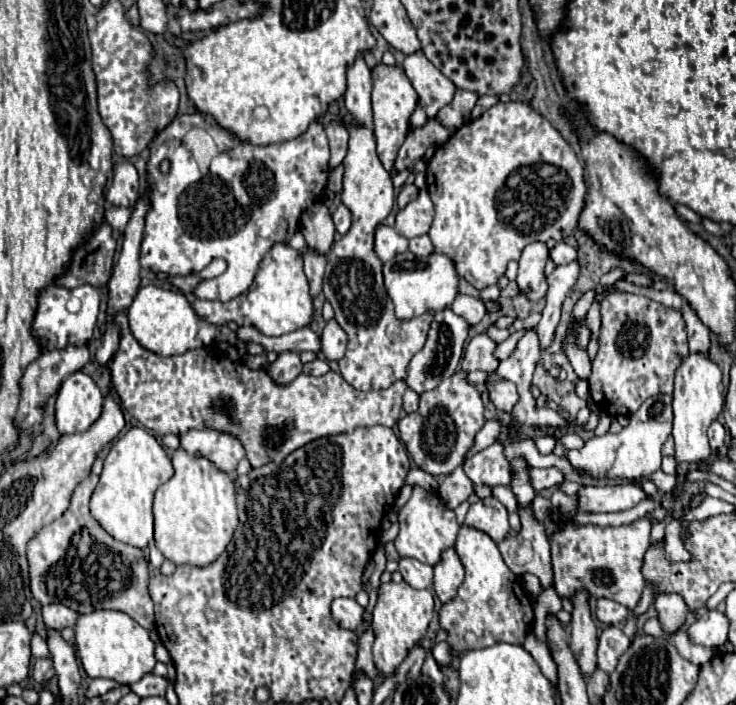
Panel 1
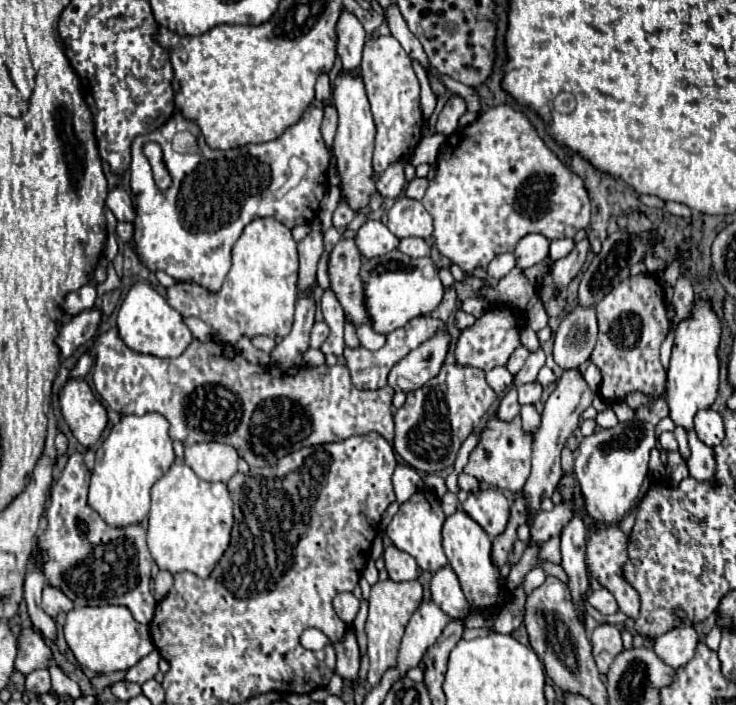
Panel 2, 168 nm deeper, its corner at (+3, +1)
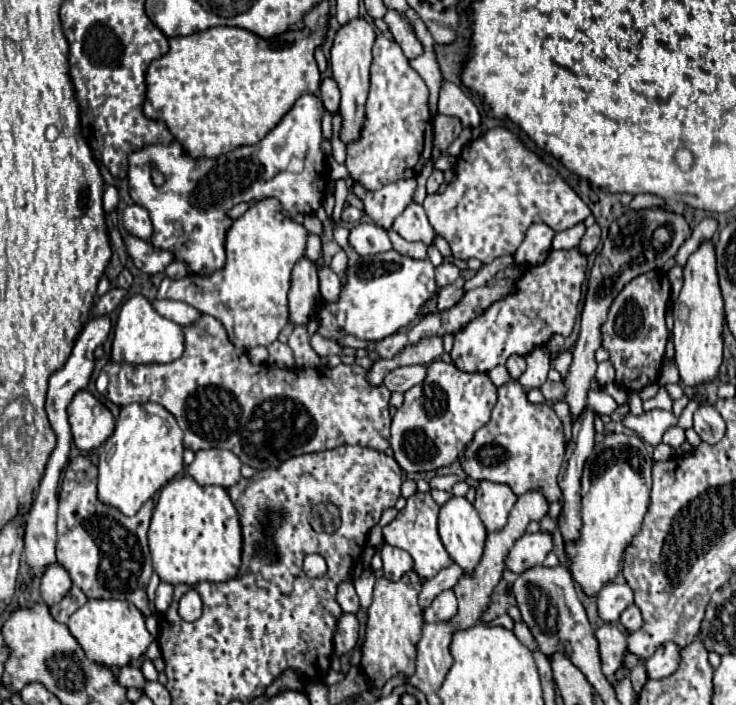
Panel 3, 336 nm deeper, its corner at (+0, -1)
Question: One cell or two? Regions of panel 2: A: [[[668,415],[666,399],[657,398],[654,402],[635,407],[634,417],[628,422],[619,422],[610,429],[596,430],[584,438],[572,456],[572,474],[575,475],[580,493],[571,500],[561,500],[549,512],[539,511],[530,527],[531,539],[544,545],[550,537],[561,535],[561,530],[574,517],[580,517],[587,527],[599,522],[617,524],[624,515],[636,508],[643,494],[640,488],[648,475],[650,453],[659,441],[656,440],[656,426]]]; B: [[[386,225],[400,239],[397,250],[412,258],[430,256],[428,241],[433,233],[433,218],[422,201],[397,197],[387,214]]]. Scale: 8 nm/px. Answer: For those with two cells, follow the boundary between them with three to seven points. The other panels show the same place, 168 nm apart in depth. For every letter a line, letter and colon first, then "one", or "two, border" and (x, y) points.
A: two, border (580, 492), (585, 512), (594, 522)
B: two, border (400, 239), (407, 236), (417, 236), (423, 237), (427, 241)

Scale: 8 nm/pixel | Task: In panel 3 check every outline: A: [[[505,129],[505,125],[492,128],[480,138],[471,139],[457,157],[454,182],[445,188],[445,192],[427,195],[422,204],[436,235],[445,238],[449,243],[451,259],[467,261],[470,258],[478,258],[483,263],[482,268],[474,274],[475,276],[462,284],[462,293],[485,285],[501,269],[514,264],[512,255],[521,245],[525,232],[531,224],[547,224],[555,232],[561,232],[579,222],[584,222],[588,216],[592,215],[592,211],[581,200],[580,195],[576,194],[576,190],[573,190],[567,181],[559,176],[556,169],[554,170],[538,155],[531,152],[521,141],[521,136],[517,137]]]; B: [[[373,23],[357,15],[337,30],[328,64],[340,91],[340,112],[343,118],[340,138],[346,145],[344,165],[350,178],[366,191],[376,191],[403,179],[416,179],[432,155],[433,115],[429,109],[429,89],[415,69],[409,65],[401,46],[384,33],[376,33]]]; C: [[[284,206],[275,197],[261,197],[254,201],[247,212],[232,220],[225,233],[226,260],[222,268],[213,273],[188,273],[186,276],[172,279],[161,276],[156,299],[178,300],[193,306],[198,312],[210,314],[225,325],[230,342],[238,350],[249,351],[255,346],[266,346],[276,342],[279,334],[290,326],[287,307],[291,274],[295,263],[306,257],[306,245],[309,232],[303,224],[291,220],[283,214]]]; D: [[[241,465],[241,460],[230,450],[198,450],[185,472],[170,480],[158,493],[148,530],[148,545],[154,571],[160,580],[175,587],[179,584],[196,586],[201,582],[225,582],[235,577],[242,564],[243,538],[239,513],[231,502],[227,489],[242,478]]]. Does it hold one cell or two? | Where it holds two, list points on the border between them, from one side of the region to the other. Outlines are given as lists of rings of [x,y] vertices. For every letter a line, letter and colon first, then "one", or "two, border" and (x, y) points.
A: two, border (511, 255), (500, 255), (483, 265)
B: two, border (378, 33), (371, 48), (369, 85), (360, 131), (357, 137), (347, 144)
C: one
D: two, border (184, 472), (200, 485), (220, 485), (226, 489)

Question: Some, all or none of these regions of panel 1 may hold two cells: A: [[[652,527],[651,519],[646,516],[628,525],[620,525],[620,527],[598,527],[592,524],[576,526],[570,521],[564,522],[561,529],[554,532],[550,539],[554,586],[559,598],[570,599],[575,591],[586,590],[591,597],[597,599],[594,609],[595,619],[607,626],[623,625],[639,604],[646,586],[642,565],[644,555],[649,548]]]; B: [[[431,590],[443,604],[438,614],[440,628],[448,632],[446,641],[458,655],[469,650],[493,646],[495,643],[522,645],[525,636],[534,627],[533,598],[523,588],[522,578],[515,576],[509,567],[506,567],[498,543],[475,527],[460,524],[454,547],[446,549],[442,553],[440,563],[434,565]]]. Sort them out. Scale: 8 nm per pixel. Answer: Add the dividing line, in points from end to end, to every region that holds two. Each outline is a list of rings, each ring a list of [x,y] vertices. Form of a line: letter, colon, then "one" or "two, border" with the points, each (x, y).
A: two, border (597, 599), (599, 597), (611, 598), (622, 604), (630, 612)
B: two, border (454, 547), (454, 552), (464, 568), (464, 577), (457, 588), (456, 594), (443, 604)

